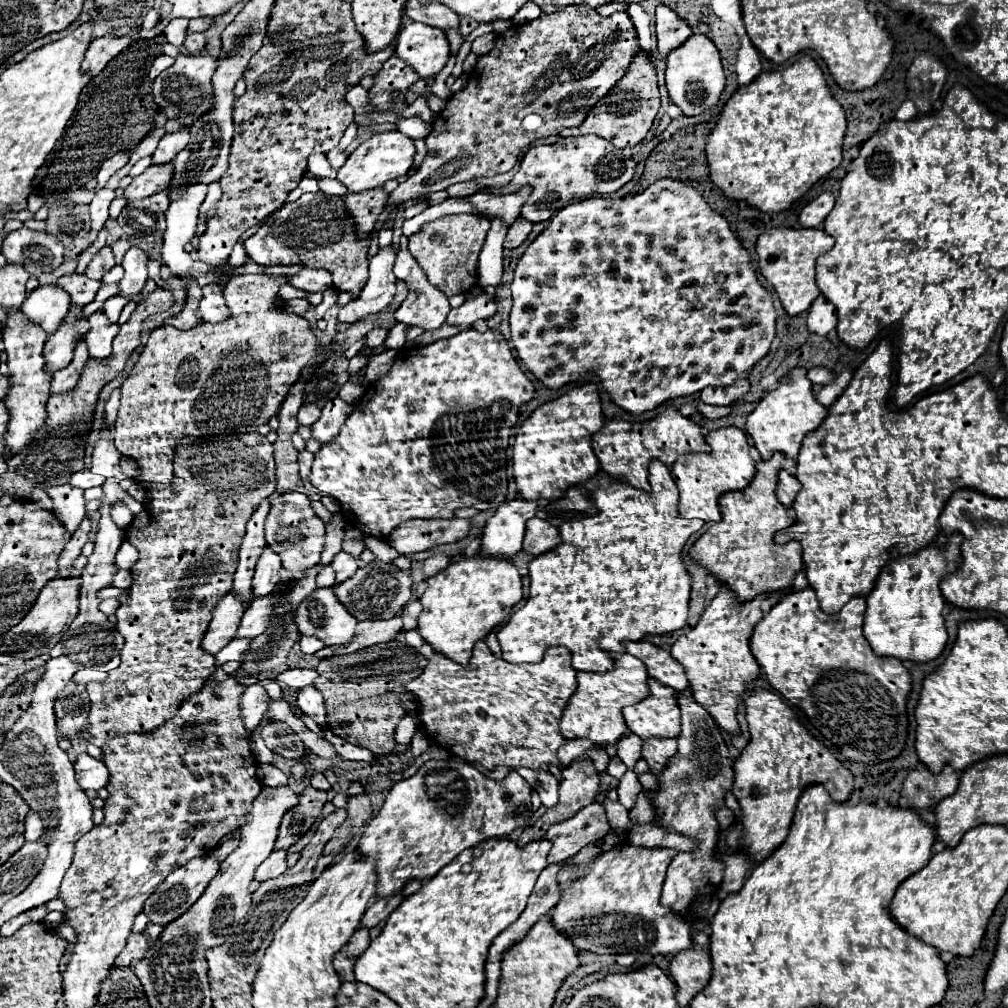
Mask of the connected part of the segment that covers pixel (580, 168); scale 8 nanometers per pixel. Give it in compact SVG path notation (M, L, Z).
M596 135L566 137L564 143L538 145L528 149L520 163L520 171L514 175L514 179L502 193L514 193L516 189L524 187L524 183L532 185L534 193L528 199L528 205L524 205L522 209L522 217L536 223L554 217L562 207L576 199L610 195L624 187L632 179L632 175L632 157L626 151L616 149L610 141Z

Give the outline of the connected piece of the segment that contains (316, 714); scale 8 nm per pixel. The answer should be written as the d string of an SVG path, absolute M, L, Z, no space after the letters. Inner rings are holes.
M310 685L310 687L300 689L297 705L305 714L312 715L312 719L316 719L316 723L320 723L320 727L328 727L326 725L326 711L324 711L322 693L316 687Z

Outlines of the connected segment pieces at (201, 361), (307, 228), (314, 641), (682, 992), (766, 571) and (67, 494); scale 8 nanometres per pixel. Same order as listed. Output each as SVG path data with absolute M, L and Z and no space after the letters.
M232 275L228 285L224 285L224 299L228 309L232 309L232 315L222 321L222 323L208 323L202 321L198 325L194 325L192 329L178 329L172 325L162 325L158 329L154 329L136 361L136 365L132 367L128 379L122 383L122 399L120 399L120 409L118 409L118 419L114 425L114 443L118 447L118 451L124 457L130 457L138 463L138 467L142 469L142 475L138 479L138 483L170 483L172 481L172 457L174 457L174 447L176 441L180 437L208 437L208 435L236 435L236 433L250 433L250 431L258 431L260 425L266 425L270 417L274 417L282 405L282 401L286 399L290 387L296 383L296 379L300 377L300 371L304 367L314 365L316 361L324 361L324 353L326 349L318 343L314 329L310 327L310 323L292 313L286 305L284 299L278 295L278 289L282 285L288 285L288 277L286 275Z
M322 191L304 193L300 199L280 207L244 241L244 249L258 265L304 263L306 267L328 269L334 287L340 291L354 291L354 297L368 279L368 241L356 239L354 223L344 209L342 197L332 197Z
M300 637L300 649L302 649L302 653L316 653L318 649L322 649L324 647L324 643L322 641L318 641L318 637Z
M704 927L698 935L694 935L694 947L688 951L680 951L670 961L670 975L678 985L676 1001L680 1007L686 1007L696 993L700 993L712 975L710 963L710 947L708 947L710 929Z
M774 453L768 461L756 463L756 475L742 491L730 491L720 497L722 523L712 525L692 547L690 555L730 587L742 601L750 601L760 593L784 589L802 569L802 547L798 541L776 543L774 535L790 527L794 521L788 517L786 507L776 499L776 481L780 463L786 455Z
M60 485L60 487L48 487L46 489L50 499L54 501L54 515L60 519L60 523L74 533L76 527L82 523L86 509L84 509L84 491L78 487L70 485Z

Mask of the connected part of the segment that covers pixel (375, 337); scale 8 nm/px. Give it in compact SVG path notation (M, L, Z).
M372 329L368 335L366 335L366 347L380 347L386 339L386 329Z

